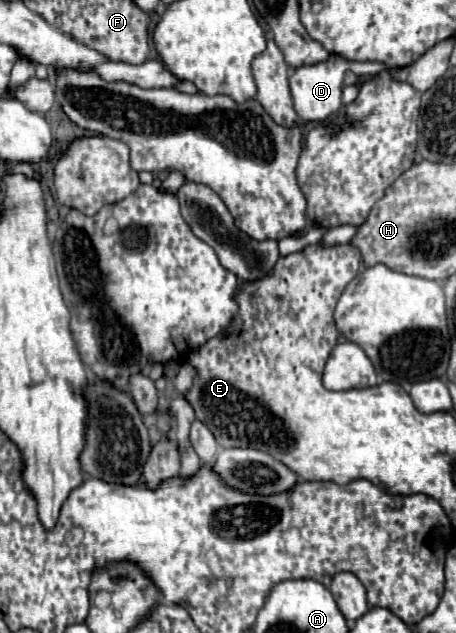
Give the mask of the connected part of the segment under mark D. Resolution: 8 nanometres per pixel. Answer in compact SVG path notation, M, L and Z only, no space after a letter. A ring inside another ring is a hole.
M332 56L320 64L296 68L290 76L290 92L292 92L292 100L294 100L294 108L296 108L298 116L304 122L312 122L312 120L326 120L328 116L336 114L342 108L342 86L344 86L342 76L344 76L344 72L360 70L364 66L374 66L374 64L350 62L350 60L344 60L342 56Z

